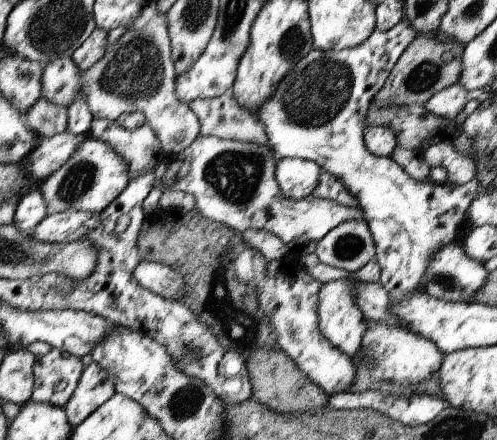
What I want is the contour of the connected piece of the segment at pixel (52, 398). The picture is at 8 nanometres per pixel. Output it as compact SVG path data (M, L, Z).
M52 349L38 358L33 367L32 401L64 407L80 381L84 366L80 358L62 356L63 351Z

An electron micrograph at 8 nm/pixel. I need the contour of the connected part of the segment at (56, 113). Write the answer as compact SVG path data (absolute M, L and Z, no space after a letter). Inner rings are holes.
M44 97L33 104L25 119L29 128L42 137L52 137L67 130L67 108L45 100Z

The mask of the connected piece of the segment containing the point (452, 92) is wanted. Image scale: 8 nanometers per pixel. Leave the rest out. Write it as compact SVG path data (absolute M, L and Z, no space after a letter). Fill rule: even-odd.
M456 82L453 86L434 94L424 106L426 111L436 117L454 119L458 112L465 108L466 103L470 102L470 98L476 98L474 94L478 96L478 90L469 92L464 86Z

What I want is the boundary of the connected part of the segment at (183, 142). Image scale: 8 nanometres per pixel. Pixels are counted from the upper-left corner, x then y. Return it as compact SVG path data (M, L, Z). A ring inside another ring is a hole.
M153 1L152 3L146 4L143 7L142 13L138 16L138 19L135 22L132 22L132 25L127 25L127 27L130 27L130 30L128 30L128 32L126 32L120 40L114 42L114 44L107 49L103 58L100 58L100 60L98 60L98 62L96 62L90 69L81 71L81 87L79 88L79 96L85 101L88 111L92 114L93 120L107 119L110 121L116 121L118 116L121 116L122 114L133 112L136 108L142 109L143 114L145 115L145 121L147 121L150 124L150 127L152 127L155 131L158 140L160 140L163 151L169 155L176 155L178 152L181 152L190 146L190 144L194 141L194 138L199 136L200 124L197 115L189 108L188 105L178 101L174 93L175 76L177 73L175 72L175 61L172 57L171 39L168 33L166 16L157 14L157 4Z

